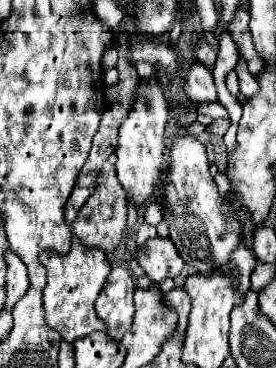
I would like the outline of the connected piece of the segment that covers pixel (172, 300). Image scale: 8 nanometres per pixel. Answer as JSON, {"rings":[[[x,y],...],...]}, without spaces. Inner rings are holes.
{"rings":[[[175,288],[175,290],[171,290],[169,294],[163,294],[163,304],[179,314],[177,332],[183,336],[183,334],[185,334],[185,328],[187,328],[187,316],[189,316],[189,310],[191,310],[191,300],[189,300],[189,296],[185,294],[185,290]]]}

